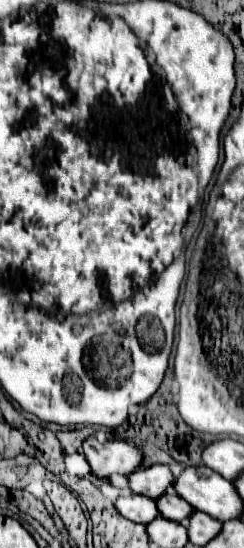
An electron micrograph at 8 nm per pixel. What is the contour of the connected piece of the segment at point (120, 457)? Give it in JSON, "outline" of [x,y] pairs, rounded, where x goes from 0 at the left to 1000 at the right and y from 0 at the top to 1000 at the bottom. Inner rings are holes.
{"outline":[[[361,797],[336,808],[336,827],[352,830],[352,841],[393,870],[443,870],[467,863],[525,867],[582,845],[582,827],[484,801],[410,808],[393,797]]]}

